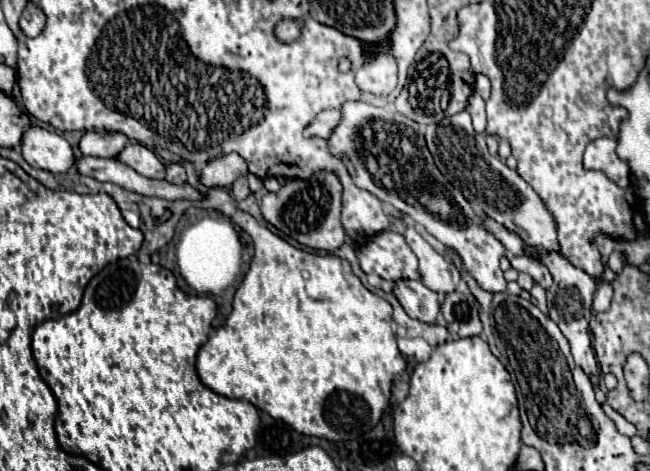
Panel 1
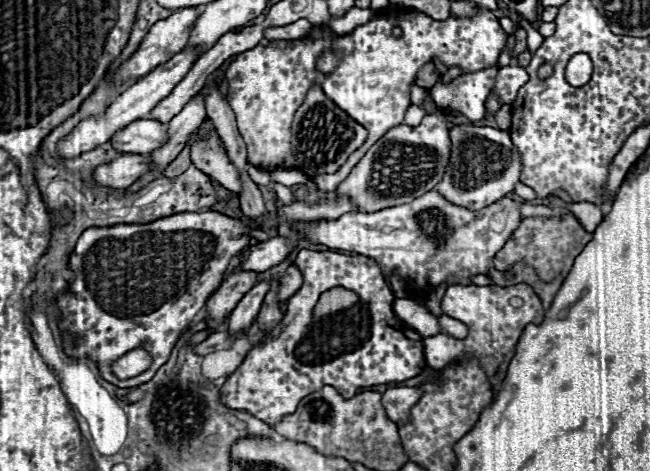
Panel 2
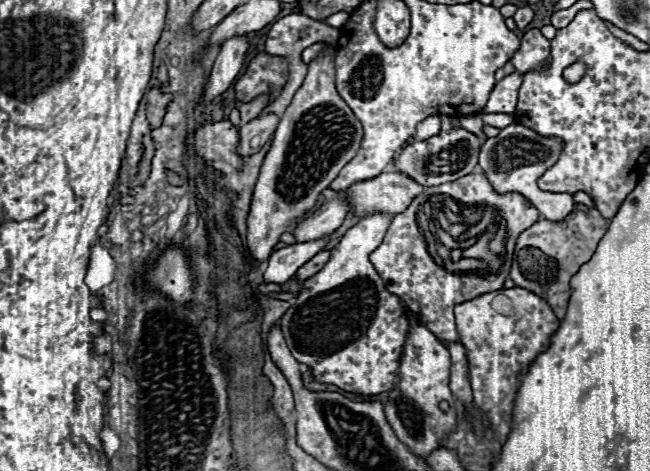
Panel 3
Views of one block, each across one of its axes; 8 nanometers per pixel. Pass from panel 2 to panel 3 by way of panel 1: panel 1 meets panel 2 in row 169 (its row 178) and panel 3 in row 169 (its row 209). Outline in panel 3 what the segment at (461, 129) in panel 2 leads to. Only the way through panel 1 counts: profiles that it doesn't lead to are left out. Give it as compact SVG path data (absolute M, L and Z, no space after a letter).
M510 124L510 126L502 128L498 136L488 138L480 146L480 156L478 156L476 170L486 174L488 182L494 188L494 192L498 192L498 194L518 192L518 194L526 196L546 220L560 222L572 212L575 206L573 194L557 193L557 199L548 199L546 198L547 193L542 192L536 186L536 178L540 178L540 174L544 174L544 170L548 170L548 166L556 164L558 154L560 154L560 140L540 138L534 130L528 130L526 126Z

